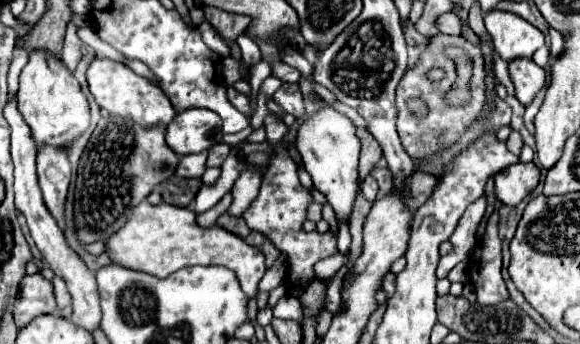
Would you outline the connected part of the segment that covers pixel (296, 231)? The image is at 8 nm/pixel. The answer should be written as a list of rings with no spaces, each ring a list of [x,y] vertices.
[[[267,116],[265,128],[267,128],[267,140],[274,146],[274,151],[271,152],[271,164],[263,176],[259,196],[245,210],[243,218],[251,230],[259,230],[277,246],[277,250],[287,254],[289,278],[293,278],[295,284],[303,284],[309,278],[313,278],[313,264],[317,260],[337,254],[337,238],[329,232],[325,232],[325,234],[309,232],[307,234],[301,230],[301,226],[305,222],[307,206],[311,202],[311,194],[307,188],[301,186],[301,182],[297,178],[297,166],[288,151],[281,146],[281,139],[289,132],[289,128],[285,122],[277,120],[275,116]]]

